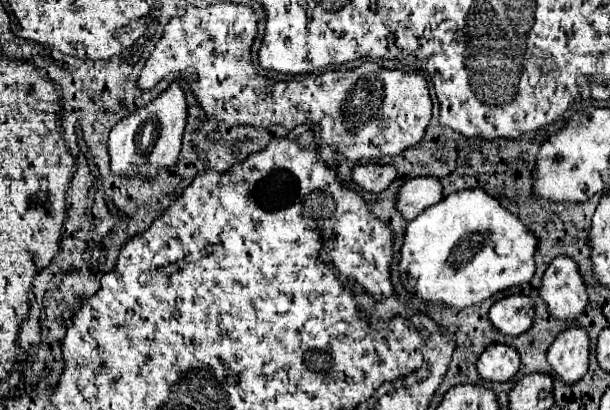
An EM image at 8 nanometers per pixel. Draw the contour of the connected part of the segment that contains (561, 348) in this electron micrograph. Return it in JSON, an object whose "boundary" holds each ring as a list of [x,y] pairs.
{"boundary":[[[572,322],[550,346],[548,362],[566,384],[574,384],[588,372],[588,352],[588,332],[578,322]]]}

